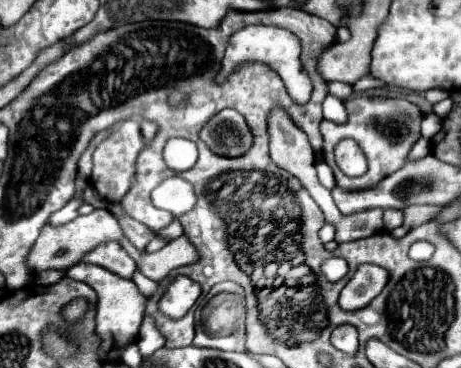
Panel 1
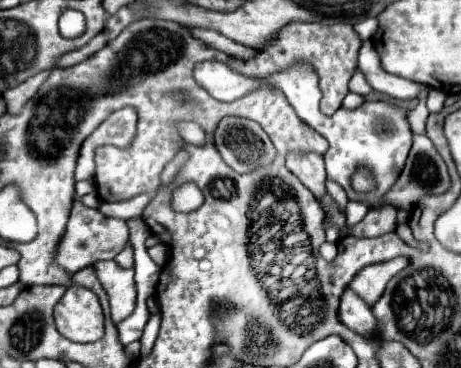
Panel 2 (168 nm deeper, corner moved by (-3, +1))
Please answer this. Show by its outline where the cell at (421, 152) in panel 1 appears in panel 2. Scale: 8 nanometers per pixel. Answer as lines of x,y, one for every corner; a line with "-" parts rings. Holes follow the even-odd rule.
422,92
418,96
418,106
410,110
408,120
410,120
410,128
414,134
424,134
424,126
426,126
426,118
428,118
428,108
426,108
426,92

